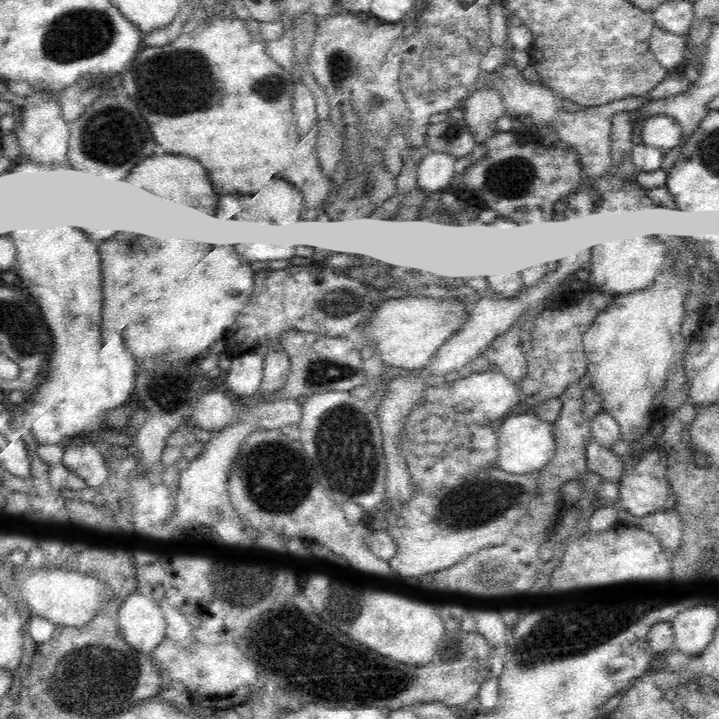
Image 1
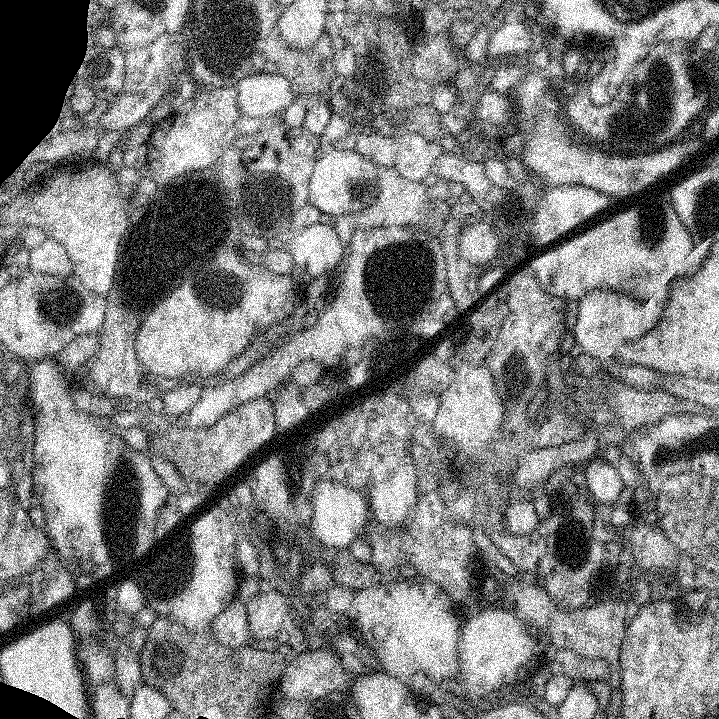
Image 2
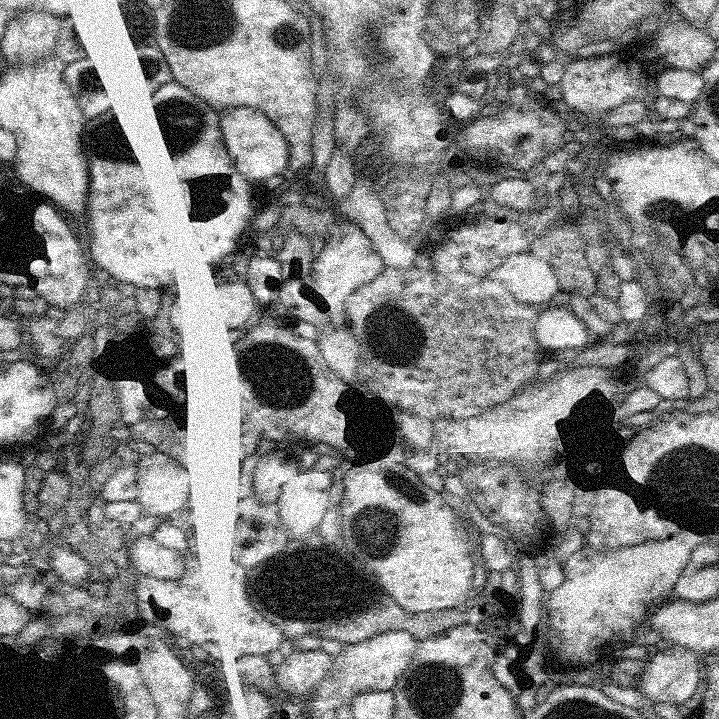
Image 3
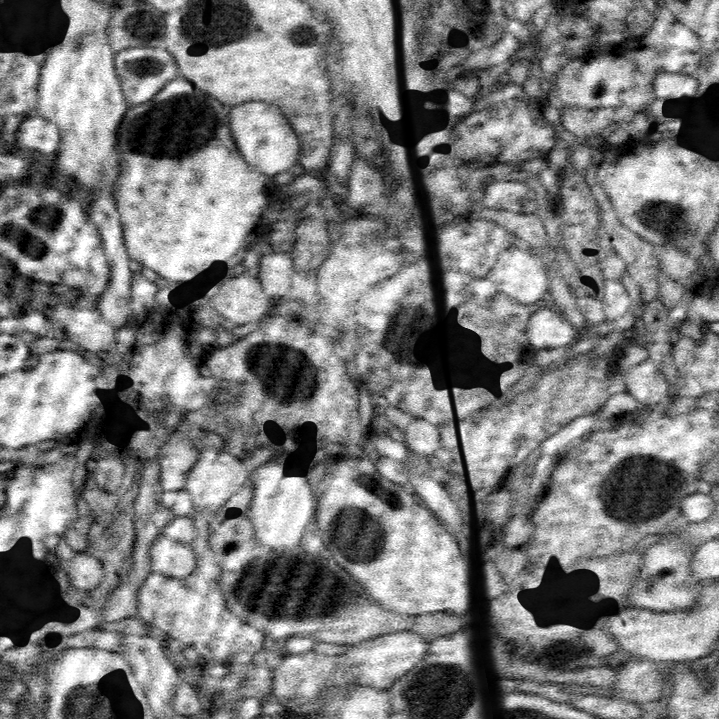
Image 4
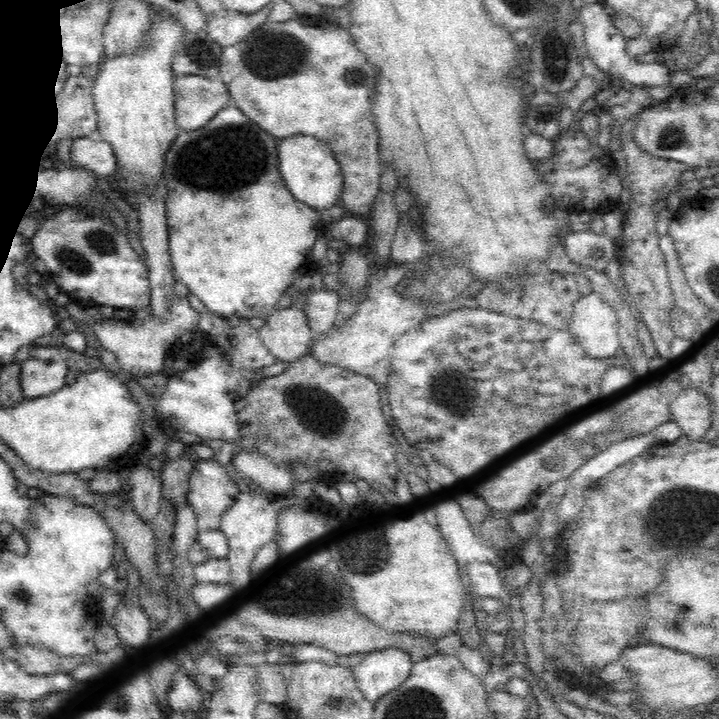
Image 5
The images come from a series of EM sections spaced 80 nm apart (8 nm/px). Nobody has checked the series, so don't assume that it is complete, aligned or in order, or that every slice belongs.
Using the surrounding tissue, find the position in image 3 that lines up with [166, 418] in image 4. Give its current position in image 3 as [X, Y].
[109, 429]

